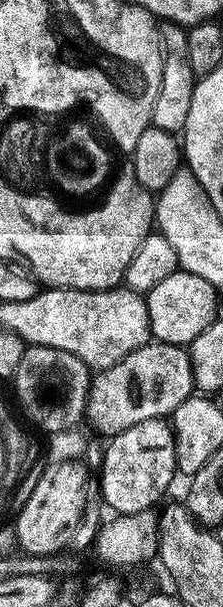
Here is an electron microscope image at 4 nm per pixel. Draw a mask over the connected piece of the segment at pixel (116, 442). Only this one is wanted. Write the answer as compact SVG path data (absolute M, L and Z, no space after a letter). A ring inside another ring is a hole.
M166 419L140 421L132 429L124 429L105 444L102 453L102 493L103 504L115 514L127 515L157 508L158 498L176 479L176 445L174 428Z

